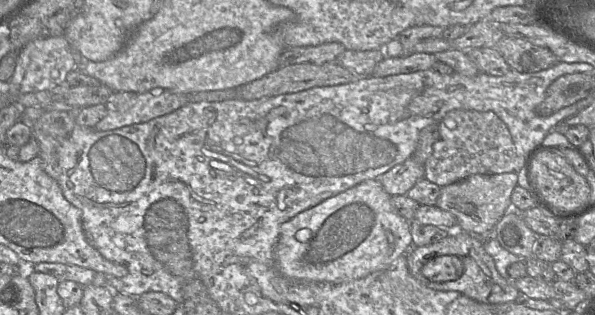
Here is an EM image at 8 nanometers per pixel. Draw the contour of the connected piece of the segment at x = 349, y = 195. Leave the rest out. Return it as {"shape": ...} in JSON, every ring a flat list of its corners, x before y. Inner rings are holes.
{"shape":[[370,179,284,223,275,247,275,264,285,278,294,281,339,284,387,267,411,247,410,222,396,212,380,182]]}

